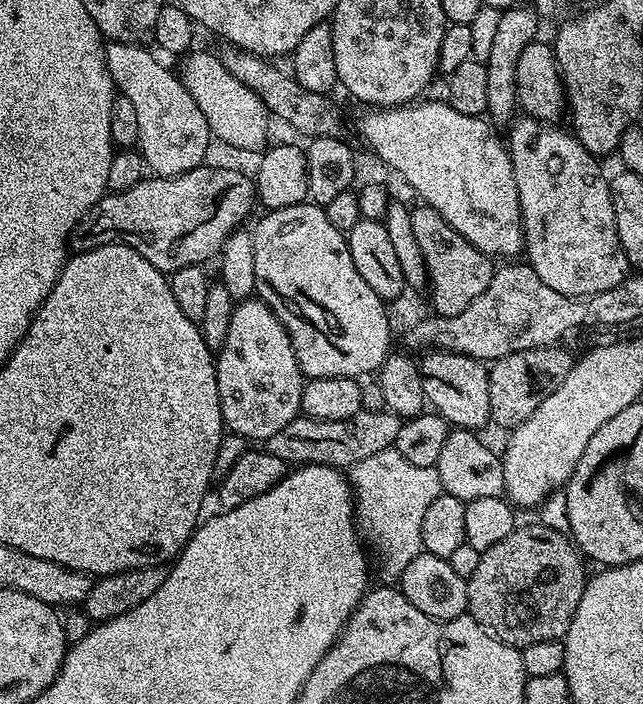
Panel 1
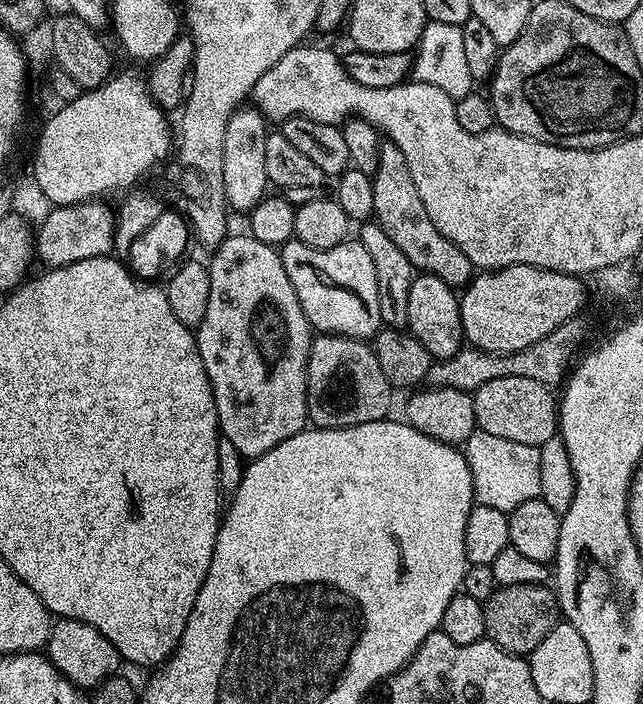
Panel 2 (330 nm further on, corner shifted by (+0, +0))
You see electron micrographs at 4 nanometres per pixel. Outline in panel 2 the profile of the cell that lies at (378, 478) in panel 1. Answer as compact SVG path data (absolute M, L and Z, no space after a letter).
M480 429L472 432L464 445L468 465L472 468L472 484L475 486L475 501L509 513L522 502L535 500L541 490L540 449L495 437Z

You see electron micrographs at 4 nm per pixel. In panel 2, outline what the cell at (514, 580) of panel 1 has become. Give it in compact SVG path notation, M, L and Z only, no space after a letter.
M544 584L530 586L497 587L490 598L483 601L486 618L486 636L502 650L516 656L527 657L550 634L550 630L561 619L560 603L556 600L555 591Z

